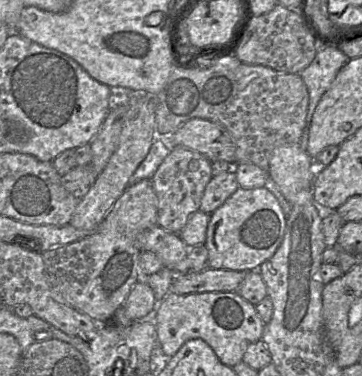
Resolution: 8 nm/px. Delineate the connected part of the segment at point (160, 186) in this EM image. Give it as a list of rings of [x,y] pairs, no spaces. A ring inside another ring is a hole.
[[[175,146],[151,178],[157,197],[157,224],[169,232],[178,234],[189,217],[199,211],[201,198],[211,178],[212,162],[208,158],[195,150]]]

